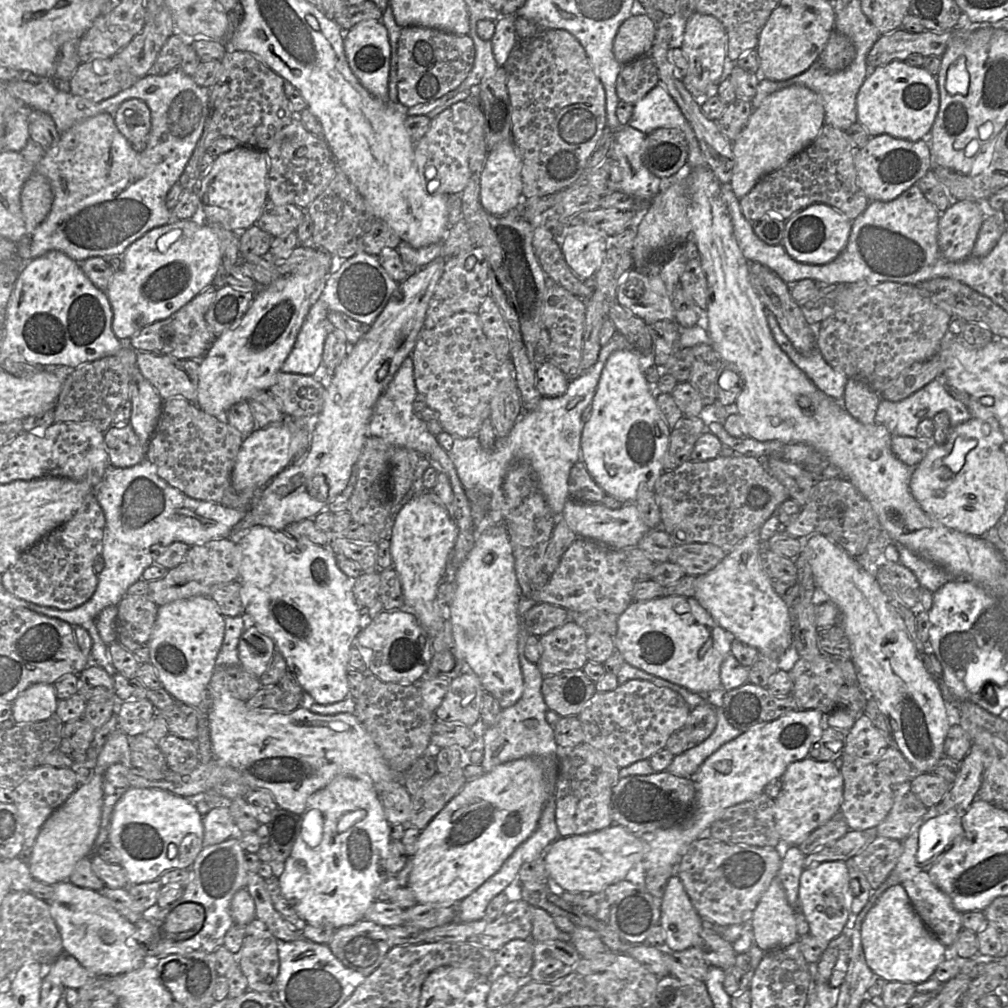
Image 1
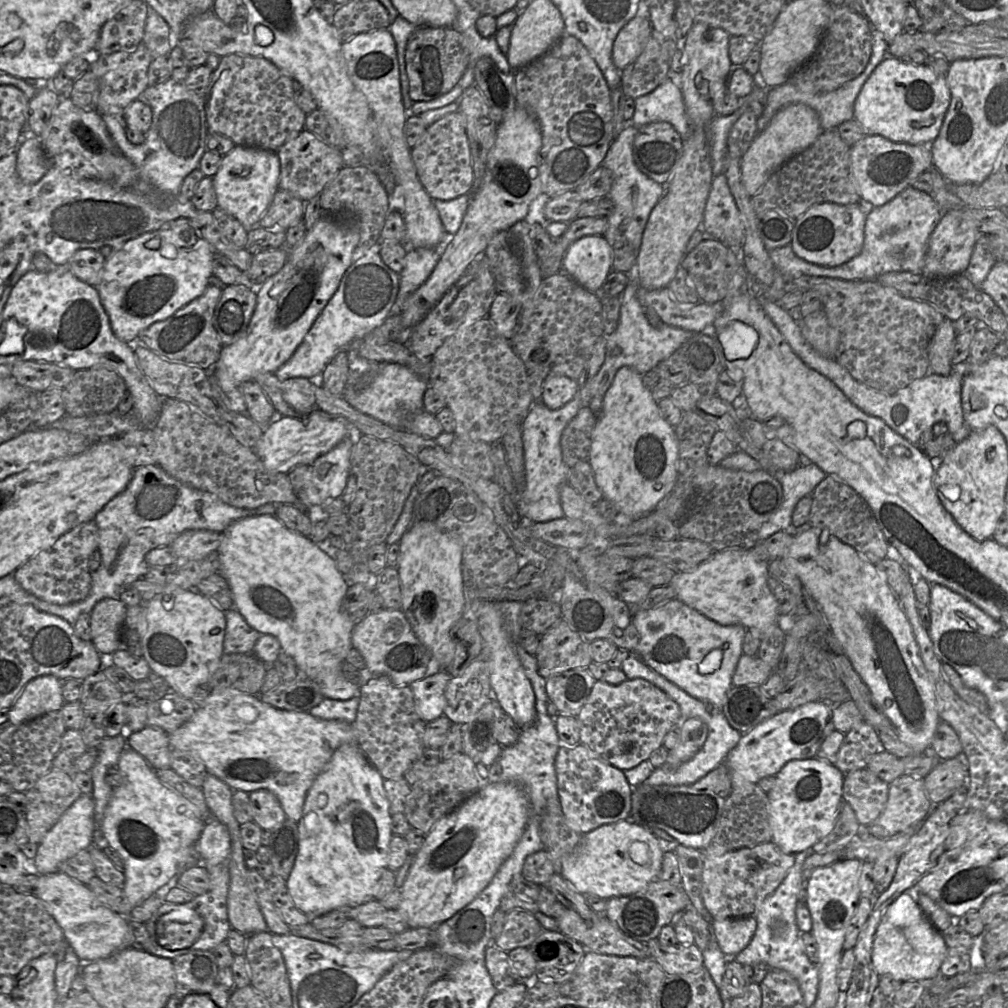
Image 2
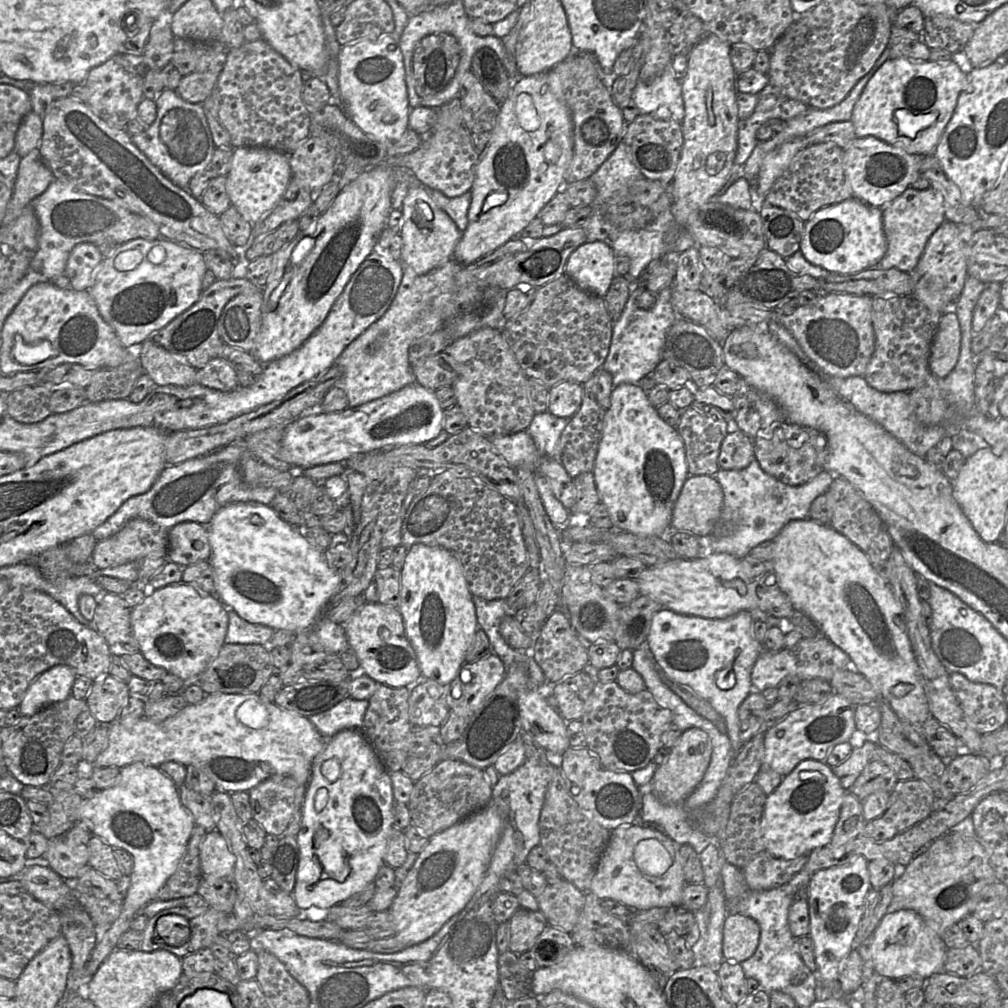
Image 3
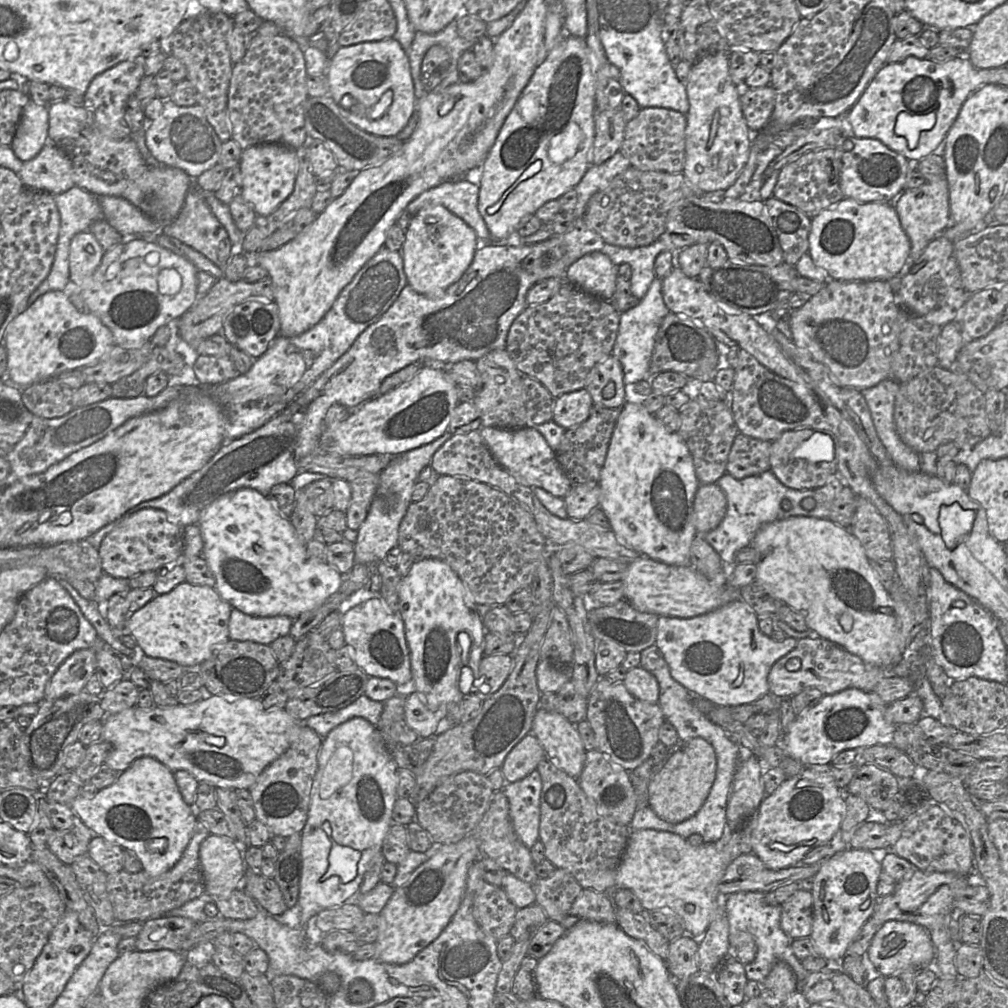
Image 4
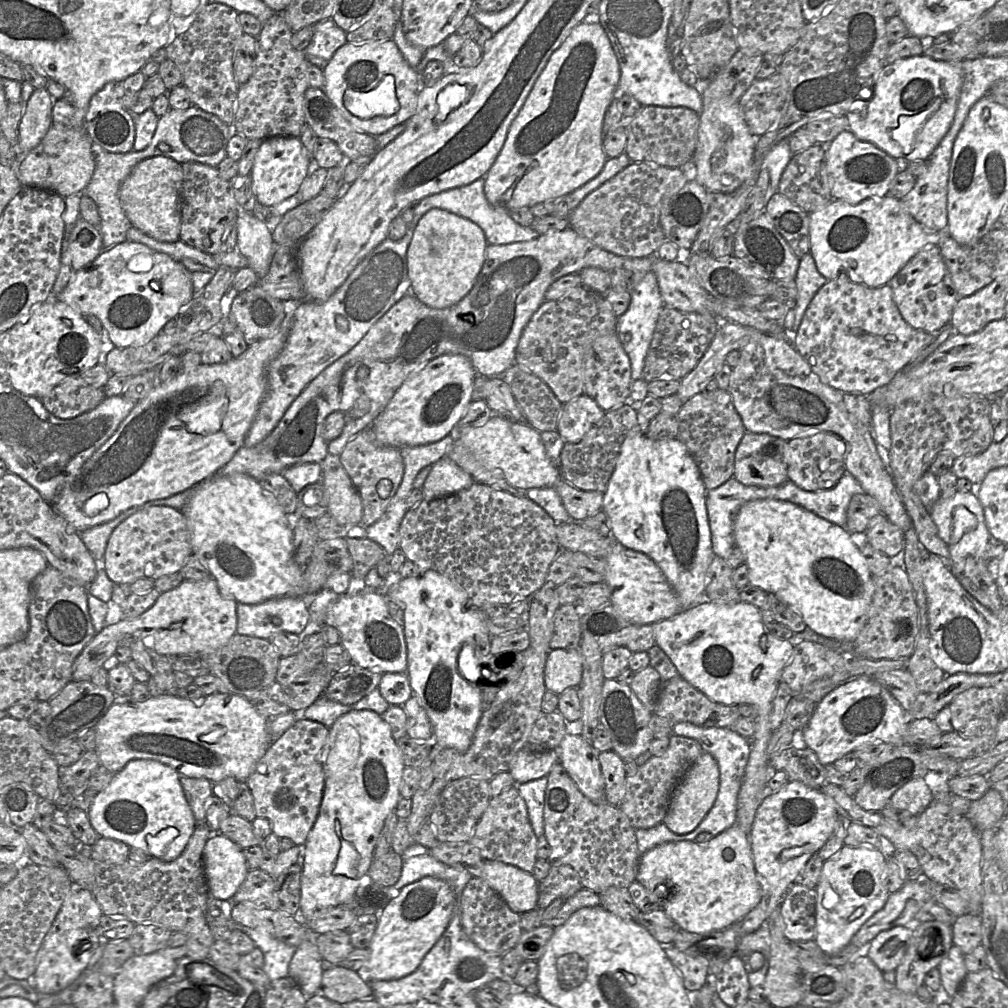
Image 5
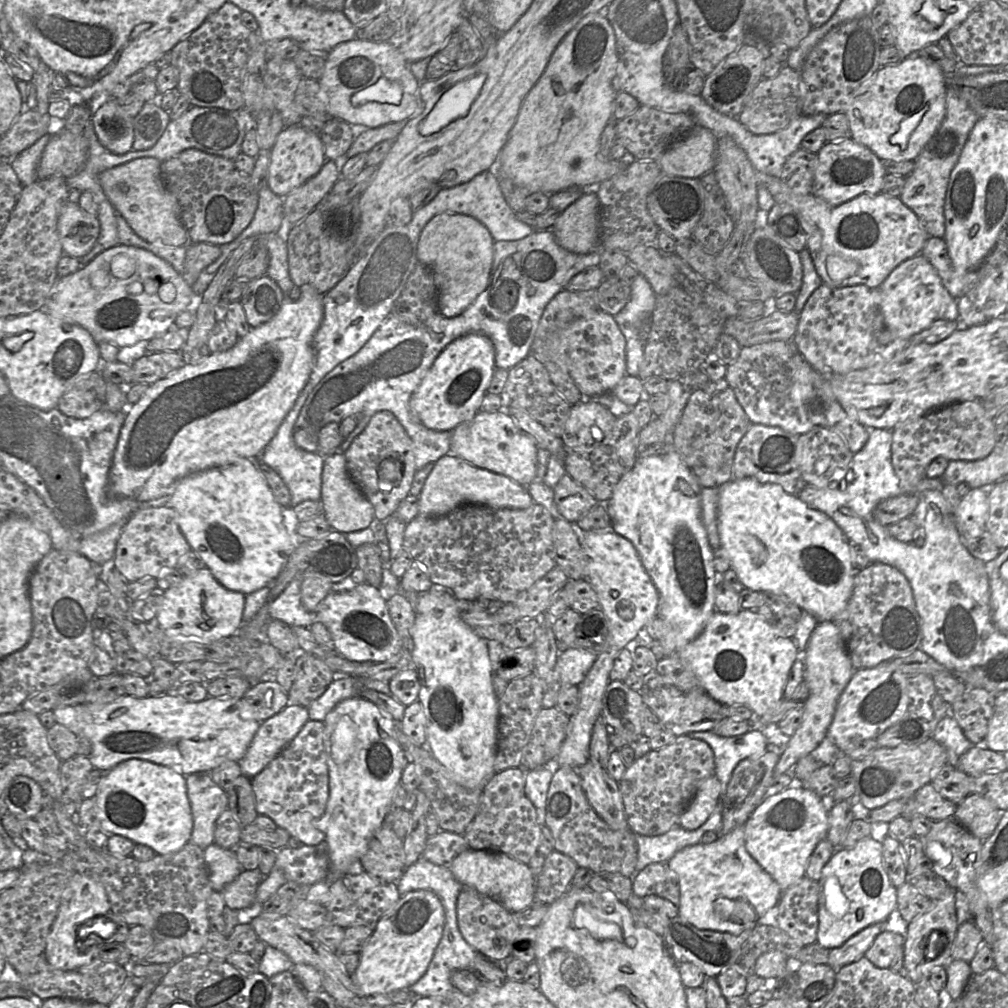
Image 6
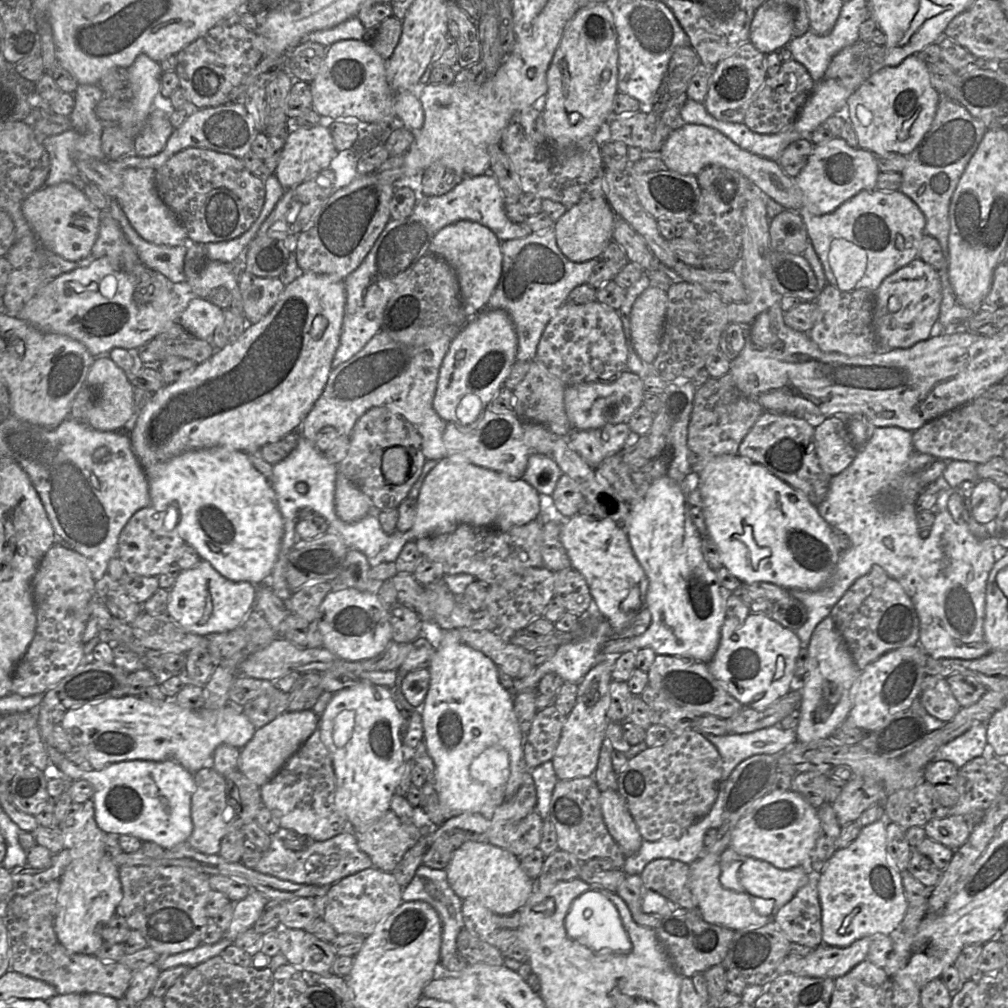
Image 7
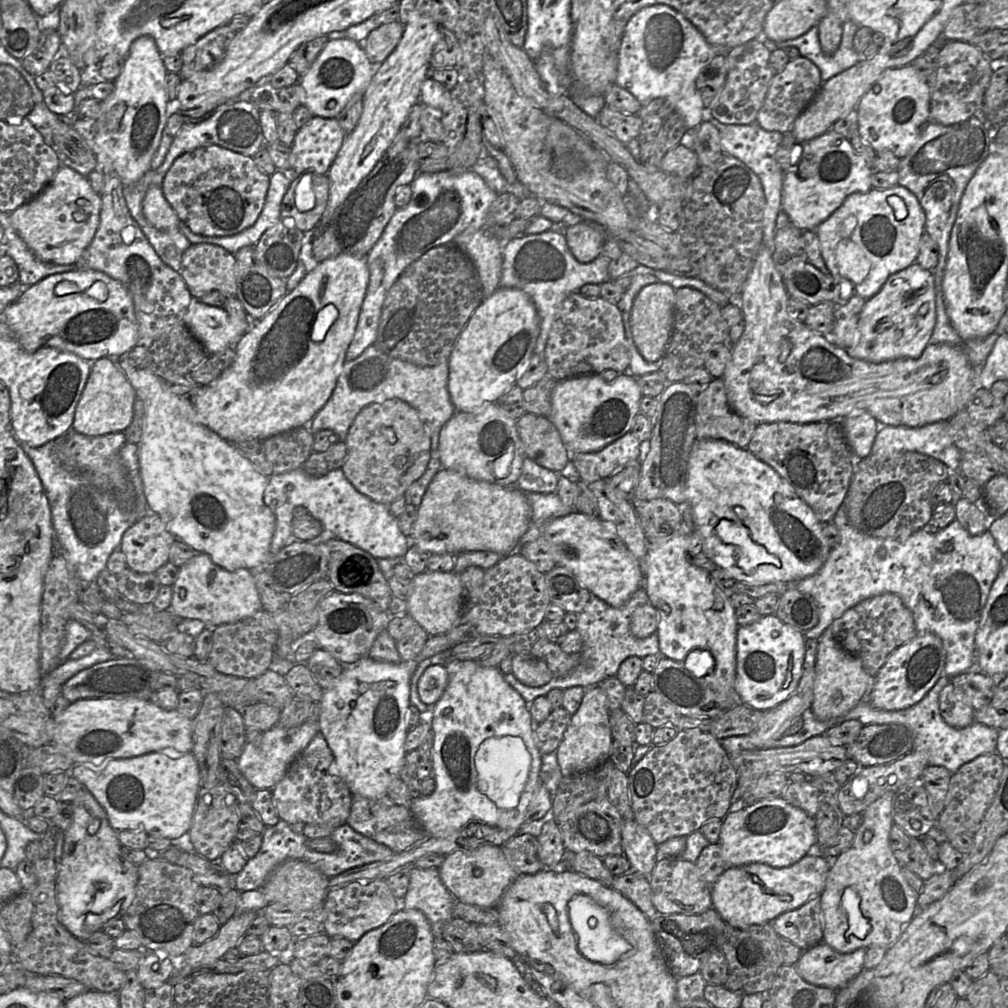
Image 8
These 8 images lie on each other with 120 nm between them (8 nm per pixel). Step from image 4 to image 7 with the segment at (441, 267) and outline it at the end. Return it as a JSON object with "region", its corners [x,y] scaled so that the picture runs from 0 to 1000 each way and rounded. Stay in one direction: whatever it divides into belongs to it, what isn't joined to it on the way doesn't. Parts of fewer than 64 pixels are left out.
{"region":[[[463,218],[443,223],[430,235],[426,251],[439,256],[451,269],[465,316],[482,307],[498,270],[497,240],[484,225]]]}

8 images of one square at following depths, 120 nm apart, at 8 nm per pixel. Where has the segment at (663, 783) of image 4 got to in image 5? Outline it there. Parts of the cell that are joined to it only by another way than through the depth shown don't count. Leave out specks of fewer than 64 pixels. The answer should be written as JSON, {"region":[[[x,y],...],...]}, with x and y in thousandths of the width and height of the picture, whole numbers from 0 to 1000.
{"region":[[[697,745],[668,785],[658,816],[671,827],[688,824],[706,802],[713,784],[714,765],[709,752]]]}

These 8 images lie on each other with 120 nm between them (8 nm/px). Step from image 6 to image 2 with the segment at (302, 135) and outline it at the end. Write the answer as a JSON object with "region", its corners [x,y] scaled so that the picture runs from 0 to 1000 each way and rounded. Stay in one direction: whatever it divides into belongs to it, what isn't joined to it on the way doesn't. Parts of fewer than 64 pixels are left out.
{"region":[[[235,145],[221,155],[215,172],[210,176],[215,206],[233,215],[244,227],[255,224],[277,188],[278,159],[274,151]]]}

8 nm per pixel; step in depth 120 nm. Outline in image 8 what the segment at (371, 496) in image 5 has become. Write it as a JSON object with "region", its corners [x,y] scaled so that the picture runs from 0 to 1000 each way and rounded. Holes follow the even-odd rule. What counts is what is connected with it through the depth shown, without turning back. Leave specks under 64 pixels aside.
{"region":[[[396,396],[360,405],[347,423],[342,439],[344,454],[338,463],[342,473],[355,488],[383,502],[421,470],[428,454],[428,436],[415,409]],[[396,452],[403,454],[400,463],[391,460]]]}

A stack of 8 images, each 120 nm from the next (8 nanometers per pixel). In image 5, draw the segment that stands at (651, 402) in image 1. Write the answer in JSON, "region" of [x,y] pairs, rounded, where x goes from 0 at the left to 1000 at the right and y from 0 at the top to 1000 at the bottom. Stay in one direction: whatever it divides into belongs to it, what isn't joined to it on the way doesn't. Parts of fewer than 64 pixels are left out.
{"region":[[[637,425],[637,428],[626,428],[619,437],[610,465],[606,471],[602,485],[598,489],[597,505],[606,519],[606,533],[621,544],[641,550],[653,561],[670,586],[677,604],[686,603],[686,601],[692,599],[698,592],[700,568],[703,561],[710,552],[705,542],[704,524],[700,504],[700,488],[701,485],[697,479],[693,464],[680,440],[673,435],[655,437],[645,436],[640,432],[639,425]]]}

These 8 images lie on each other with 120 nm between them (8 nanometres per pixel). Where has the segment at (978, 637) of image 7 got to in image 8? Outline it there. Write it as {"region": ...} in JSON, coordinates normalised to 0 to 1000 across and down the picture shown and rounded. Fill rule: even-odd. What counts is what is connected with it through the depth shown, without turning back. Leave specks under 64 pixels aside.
{"region":[[[932,418],[914,424],[879,422],[870,428],[864,450],[885,452],[906,447],[924,452],[942,466],[951,466],[954,448],[941,432],[941,419]],[[835,499],[835,501],[830,506],[827,514],[825,515],[825,519],[830,523],[831,528],[833,530],[833,538],[832,540],[827,543],[815,563],[813,564],[811,568],[806,571],[802,571],[797,574],[788,575],[788,576],[779,576],[779,577],[786,577],[788,579],[788,583],[796,588],[800,588],[805,590],[812,600],[812,618],[805,624],[801,625],[798,628],[800,634],[813,634],[816,627],[823,623],[825,618],[833,613],[841,604],[849,601],[856,595],[859,595],[863,592],[876,589],[876,588],[887,588],[891,590],[898,601],[905,607],[908,621],[910,628],[927,628],[931,632],[934,633],[936,637],[936,641],[938,647],[938,657],[937,662],[937,670],[945,673],[952,669],[955,669],[963,664],[969,663],[968,662],[968,645],[967,645],[967,631],[970,625],[971,616],[973,612],[974,605],[978,599],[980,589],[982,584],[985,580],[985,577],[989,573],[990,569],[992,568],[994,563],[997,561],[995,559],[995,549],[991,546],[985,532],[982,530],[980,526],[972,531],[963,531],[961,530],[953,520],[947,515],[944,517],[939,523],[936,524],[929,530],[922,530],[918,528],[916,525],[913,525],[907,528],[904,532],[902,532],[899,536],[888,536],[888,535],[876,535],[876,534],[868,534],[861,531],[858,531],[847,524],[840,511],[840,506]]]}

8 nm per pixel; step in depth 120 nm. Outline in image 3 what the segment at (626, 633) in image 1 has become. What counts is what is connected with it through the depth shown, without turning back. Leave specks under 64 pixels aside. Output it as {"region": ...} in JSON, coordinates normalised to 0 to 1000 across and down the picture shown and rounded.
{"region":[[[662,603],[653,606],[646,616],[642,638],[652,660],[661,670],[684,681],[703,695],[716,710],[721,730],[730,733],[735,727],[732,702],[746,685],[746,663],[758,646],[745,627],[747,609],[736,605],[718,614],[679,610]]]}

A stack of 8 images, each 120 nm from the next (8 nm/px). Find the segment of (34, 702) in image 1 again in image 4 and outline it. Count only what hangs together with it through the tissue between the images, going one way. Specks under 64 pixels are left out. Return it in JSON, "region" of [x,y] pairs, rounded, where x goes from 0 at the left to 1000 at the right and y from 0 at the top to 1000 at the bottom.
{"region":[[[79,644],[68,651],[48,676],[43,694],[55,694],[77,688],[95,667],[96,656],[93,644]]]}

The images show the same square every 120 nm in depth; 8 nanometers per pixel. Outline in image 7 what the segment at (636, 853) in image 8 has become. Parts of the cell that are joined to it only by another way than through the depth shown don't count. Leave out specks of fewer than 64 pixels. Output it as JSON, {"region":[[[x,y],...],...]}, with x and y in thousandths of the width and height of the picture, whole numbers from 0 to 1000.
{"region":[[[613,784],[597,785],[595,799],[599,815],[606,829],[621,848],[631,846],[636,840],[638,831]]]}

